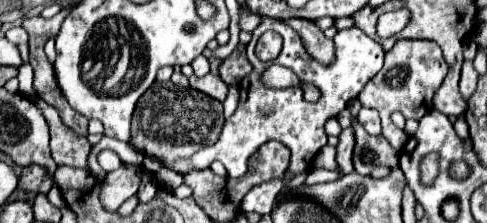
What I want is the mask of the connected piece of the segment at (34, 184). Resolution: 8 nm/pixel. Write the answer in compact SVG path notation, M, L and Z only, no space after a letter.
M30 164L20 176L20 188L48 194L52 188L52 176L46 172L46 168L40 168L40 164Z

